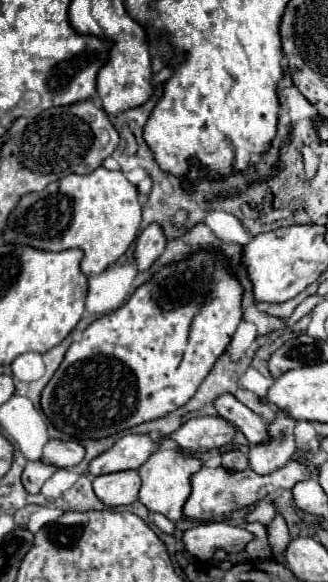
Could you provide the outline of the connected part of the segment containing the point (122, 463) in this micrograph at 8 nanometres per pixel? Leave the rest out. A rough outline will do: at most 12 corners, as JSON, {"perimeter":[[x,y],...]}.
{"perimeter":[[125,435],[91,461],[87,475],[137,471],[157,441]]}

